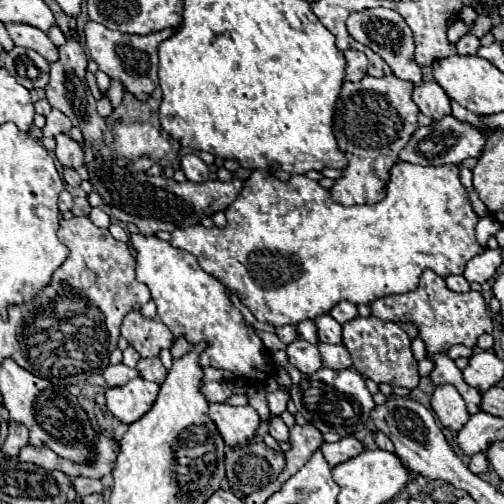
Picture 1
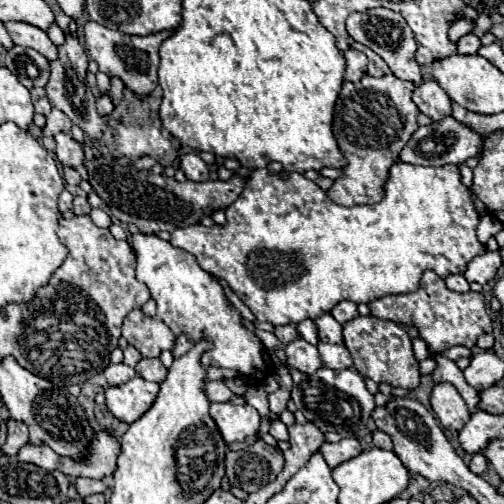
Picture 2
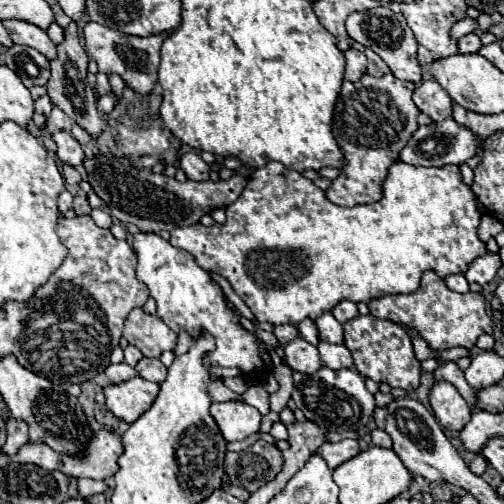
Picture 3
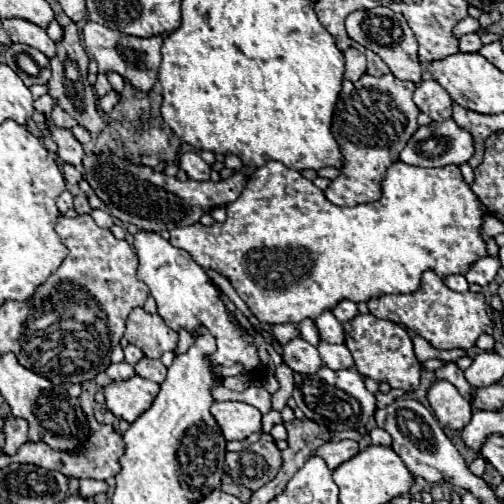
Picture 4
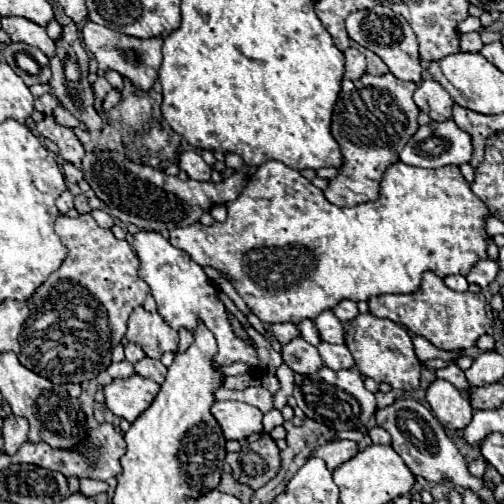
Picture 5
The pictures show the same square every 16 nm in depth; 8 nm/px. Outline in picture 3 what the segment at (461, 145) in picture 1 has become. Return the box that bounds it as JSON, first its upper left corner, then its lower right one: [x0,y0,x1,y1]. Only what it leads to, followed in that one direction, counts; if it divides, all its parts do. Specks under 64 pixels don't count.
[400,118,476,166]

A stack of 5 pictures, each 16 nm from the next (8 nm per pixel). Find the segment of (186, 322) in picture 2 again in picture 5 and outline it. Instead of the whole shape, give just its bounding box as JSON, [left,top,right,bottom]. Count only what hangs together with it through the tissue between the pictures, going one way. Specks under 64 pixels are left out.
[134,230,258,368]

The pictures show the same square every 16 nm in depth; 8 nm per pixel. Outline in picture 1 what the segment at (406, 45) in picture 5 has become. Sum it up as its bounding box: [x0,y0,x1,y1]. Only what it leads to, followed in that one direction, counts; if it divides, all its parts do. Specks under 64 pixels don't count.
[346,8,422,86]

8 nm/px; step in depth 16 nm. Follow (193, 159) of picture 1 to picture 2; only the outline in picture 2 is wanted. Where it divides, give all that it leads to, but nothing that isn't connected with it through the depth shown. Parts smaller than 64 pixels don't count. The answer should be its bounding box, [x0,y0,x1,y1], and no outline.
[180,152,210,182]

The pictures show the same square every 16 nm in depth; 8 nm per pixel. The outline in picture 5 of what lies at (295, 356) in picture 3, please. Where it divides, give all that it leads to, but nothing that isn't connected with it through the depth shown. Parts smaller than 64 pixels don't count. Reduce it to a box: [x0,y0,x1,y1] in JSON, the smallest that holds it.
[282,338,322,374]

